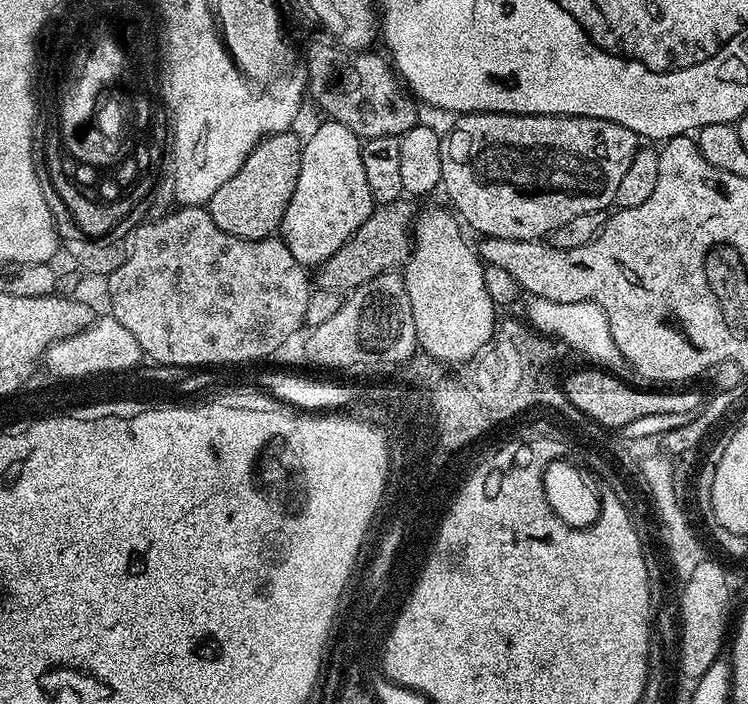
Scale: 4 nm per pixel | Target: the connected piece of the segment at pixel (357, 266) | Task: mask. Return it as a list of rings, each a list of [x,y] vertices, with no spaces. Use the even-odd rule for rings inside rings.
[[[401,198],[373,207],[372,212],[358,226],[358,230],[326,262],[318,265],[314,272],[314,280],[319,287],[337,290],[351,290],[370,282],[383,272],[399,269],[409,258],[410,233],[413,231],[414,209],[413,201]]]

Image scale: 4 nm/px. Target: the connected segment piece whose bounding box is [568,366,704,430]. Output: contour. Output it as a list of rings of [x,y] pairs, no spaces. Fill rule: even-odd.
[[[580,366],[576,370],[579,375],[568,381],[568,392],[571,393],[572,400],[575,400],[576,404],[579,404],[580,408],[589,415],[596,416],[606,430],[612,430],[612,428],[621,430],[630,422],[635,422],[638,418],[649,417],[652,414],[684,414],[691,417],[694,412],[699,413],[701,411],[699,408],[704,404],[704,392],[700,388],[688,388],[685,392],[676,392],[680,390],[647,392],[644,388],[631,388],[626,381],[612,376],[616,374],[600,366]],[[580,386],[588,388],[586,394],[584,390],[582,392],[578,390]]]

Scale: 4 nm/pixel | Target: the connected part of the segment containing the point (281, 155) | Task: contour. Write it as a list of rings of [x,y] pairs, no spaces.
[[[291,130],[275,132],[260,140],[254,150],[250,150],[246,162],[242,162],[242,170],[222,182],[209,198],[206,207],[210,218],[214,218],[214,226],[247,240],[266,240],[279,233],[286,206],[290,206],[290,198],[294,198],[294,186],[298,186],[303,149],[303,143]]]

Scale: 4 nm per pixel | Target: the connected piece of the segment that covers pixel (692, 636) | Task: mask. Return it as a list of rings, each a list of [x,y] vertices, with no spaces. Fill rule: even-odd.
[[[709,566],[694,571],[689,580],[683,581],[681,588],[684,589],[680,592],[680,672],[695,682],[712,663],[721,659],[720,647],[723,644],[725,647],[730,632],[728,611],[732,608],[732,592],[728,589],[727,574]]]

